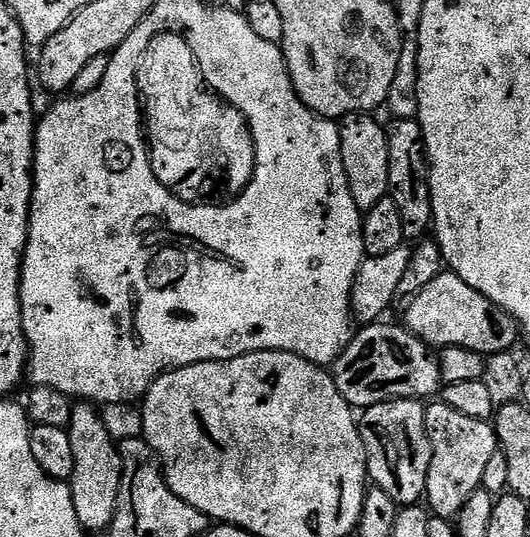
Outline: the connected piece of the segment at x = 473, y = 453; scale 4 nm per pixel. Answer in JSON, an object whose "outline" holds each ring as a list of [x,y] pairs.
{"outline":[[[442,402],[430,404],[425,408],[425,426],[431,443],[425,504],[434,515],[454,521],[465,502],[469,502],[472,494],[482,489],[485,466],[489,458],[493,458],[493,454],[499,451],[499,440],[495,437],[494,423],[469,418]]]}

